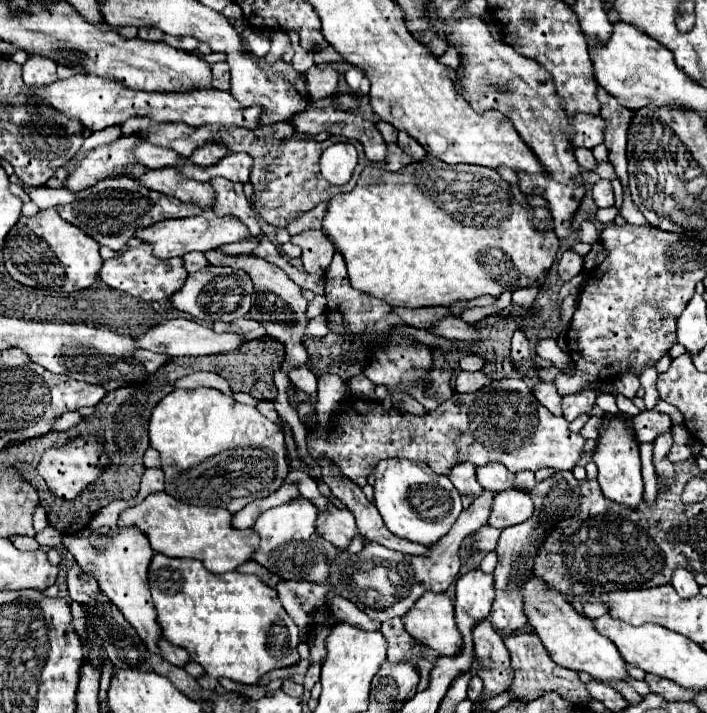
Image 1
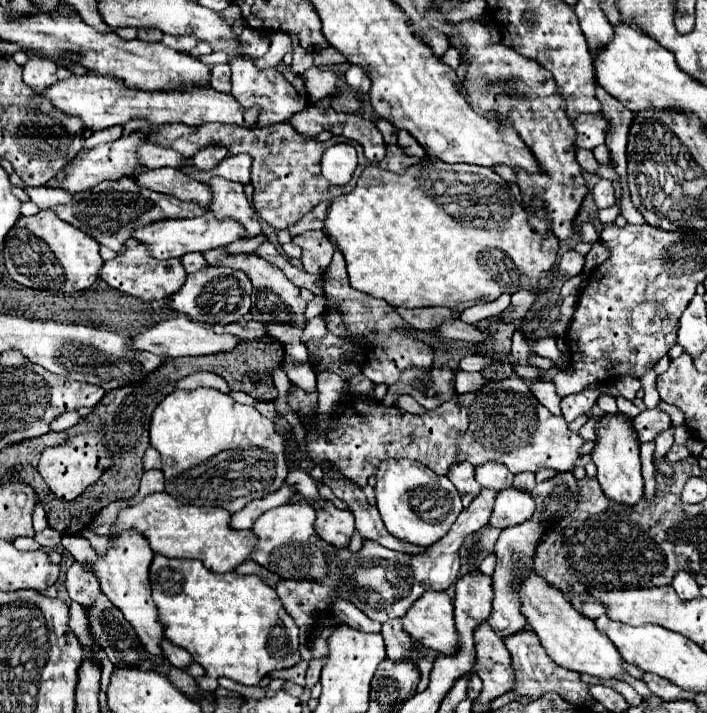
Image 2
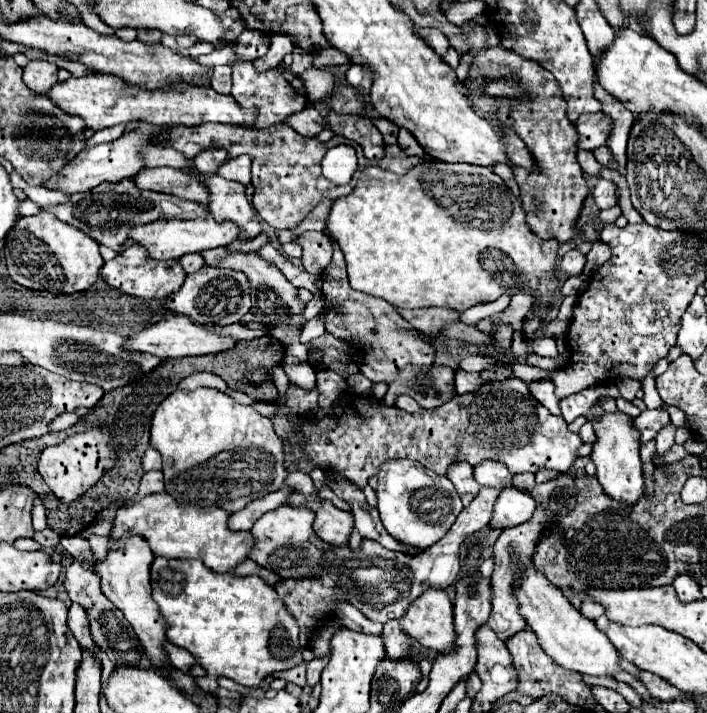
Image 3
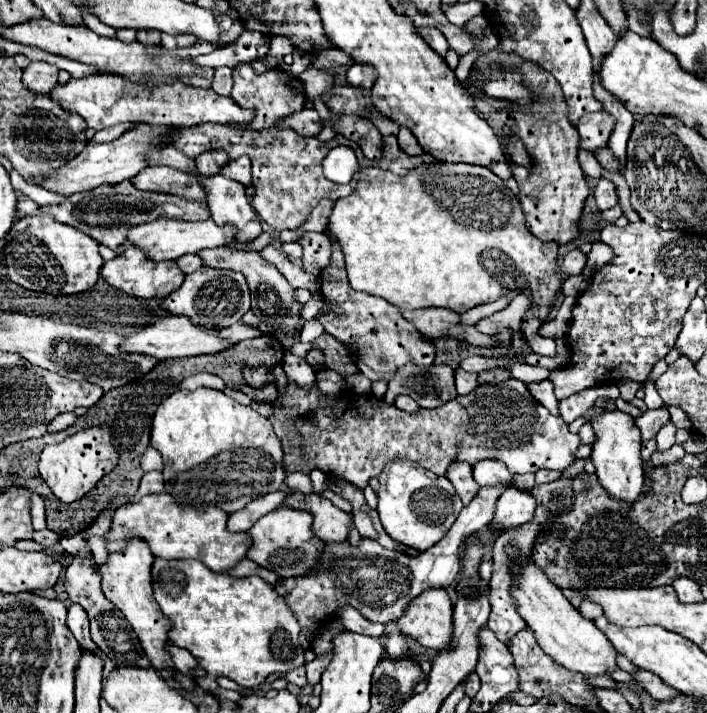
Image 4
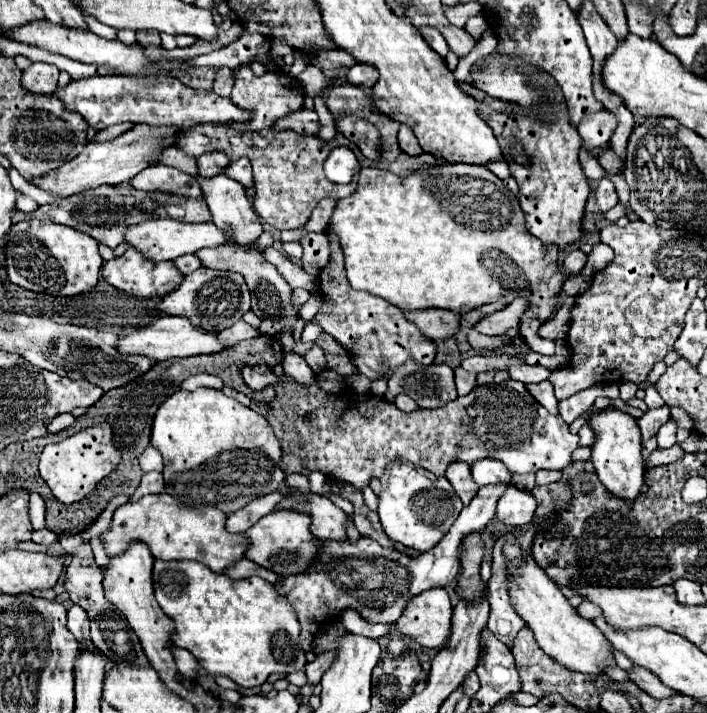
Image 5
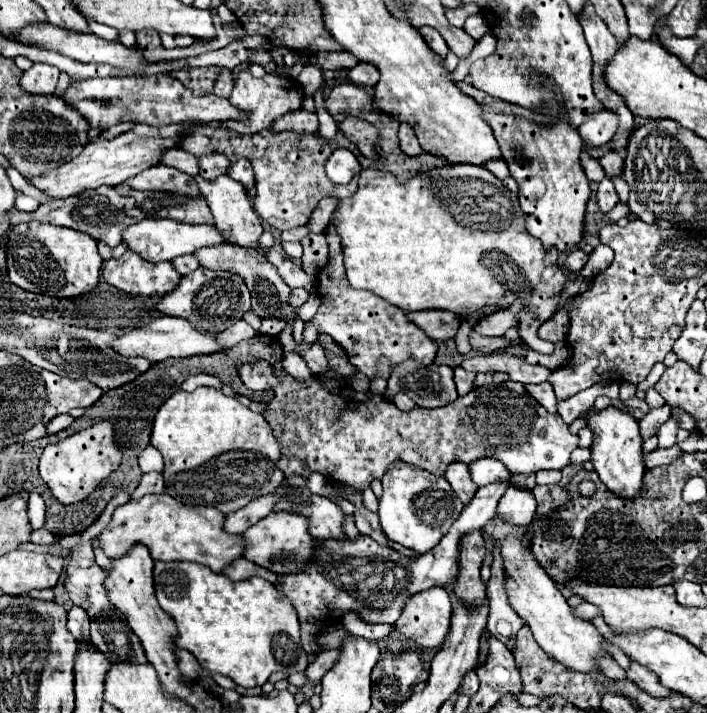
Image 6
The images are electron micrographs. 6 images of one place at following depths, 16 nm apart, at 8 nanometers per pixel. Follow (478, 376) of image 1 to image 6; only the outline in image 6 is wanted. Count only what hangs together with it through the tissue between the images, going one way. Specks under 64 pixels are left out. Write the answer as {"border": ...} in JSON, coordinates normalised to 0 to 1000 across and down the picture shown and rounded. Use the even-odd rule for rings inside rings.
{"border":[[[653,513],[642,516],[642,539],[645,539],[645,547],[651,555],[662,553],[668,547],[668,539],[670,539],[670,525],[668,522],[659,522]]]}

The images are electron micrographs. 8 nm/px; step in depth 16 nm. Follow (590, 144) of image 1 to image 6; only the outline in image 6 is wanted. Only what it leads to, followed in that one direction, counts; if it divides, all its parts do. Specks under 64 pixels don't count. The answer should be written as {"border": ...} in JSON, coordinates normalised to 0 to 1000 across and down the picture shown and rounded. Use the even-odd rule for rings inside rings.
{"border":[[[851,154],[846,160],[832,163],[832,168],[818,180],[818,185],[829,205],[854,205],[857,199],[866,196],[866,191],[871,188],[871,180],[874,180],[871,160]]]}

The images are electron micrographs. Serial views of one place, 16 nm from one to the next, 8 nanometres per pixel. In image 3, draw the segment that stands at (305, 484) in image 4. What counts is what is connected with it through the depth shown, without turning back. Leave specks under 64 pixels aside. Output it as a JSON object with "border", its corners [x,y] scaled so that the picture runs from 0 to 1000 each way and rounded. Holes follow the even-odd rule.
{"border":[[[410,662],[407,670],[405,670],[405,679],[416,687],[424,687],[430,696],[438,696],[438,693],[447,693],[444,682],[441,682],[441,673],[436,665],[430,662]]]}

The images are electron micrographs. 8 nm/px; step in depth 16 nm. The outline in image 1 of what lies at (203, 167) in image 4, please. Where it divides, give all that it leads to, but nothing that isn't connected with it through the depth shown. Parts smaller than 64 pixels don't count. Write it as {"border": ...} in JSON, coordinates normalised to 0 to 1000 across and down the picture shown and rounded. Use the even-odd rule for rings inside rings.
{"border":[[[291,202],[289,208],[280,208],[272,216],[272,227],[283,236],[297,236],[303,230],[308,230],[317,219],[320,219],[320,208],[314,208],[314,202]]]}

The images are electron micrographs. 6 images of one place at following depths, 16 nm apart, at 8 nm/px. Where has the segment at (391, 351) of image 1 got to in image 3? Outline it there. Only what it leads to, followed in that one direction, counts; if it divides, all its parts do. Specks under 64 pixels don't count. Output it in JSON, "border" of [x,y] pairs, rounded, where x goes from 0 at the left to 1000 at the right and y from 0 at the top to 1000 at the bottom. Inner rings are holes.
{"border":[[[475,342],[470,367],[455,381],[455,415],[461,426],[450,446],[458,452],[461,466],[509,488],[509,522],[526,536],[554,536],[560,530],[560,522],[574,511],[611,513],[617,494],[614,485],[591,471],[591,463],[566,443],[560,429],[518,410],[506,410],[492,398],[487,359]]]}

